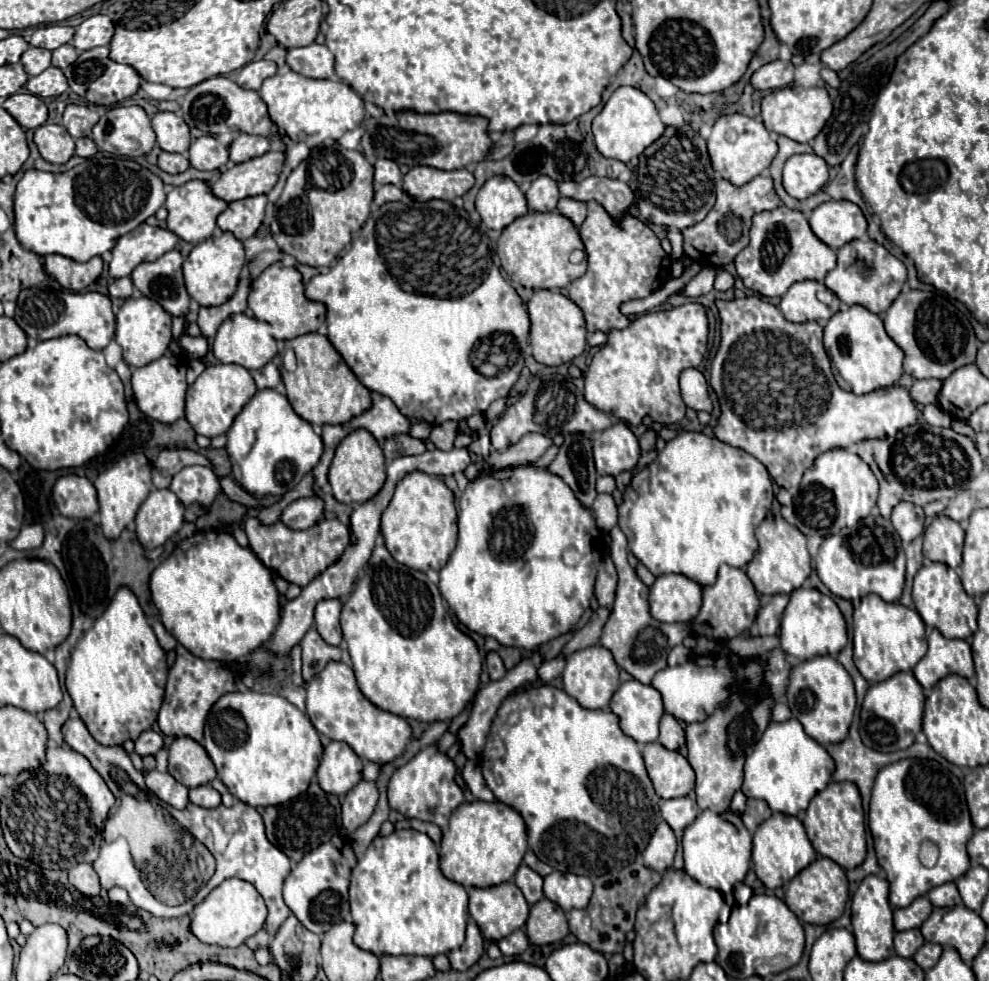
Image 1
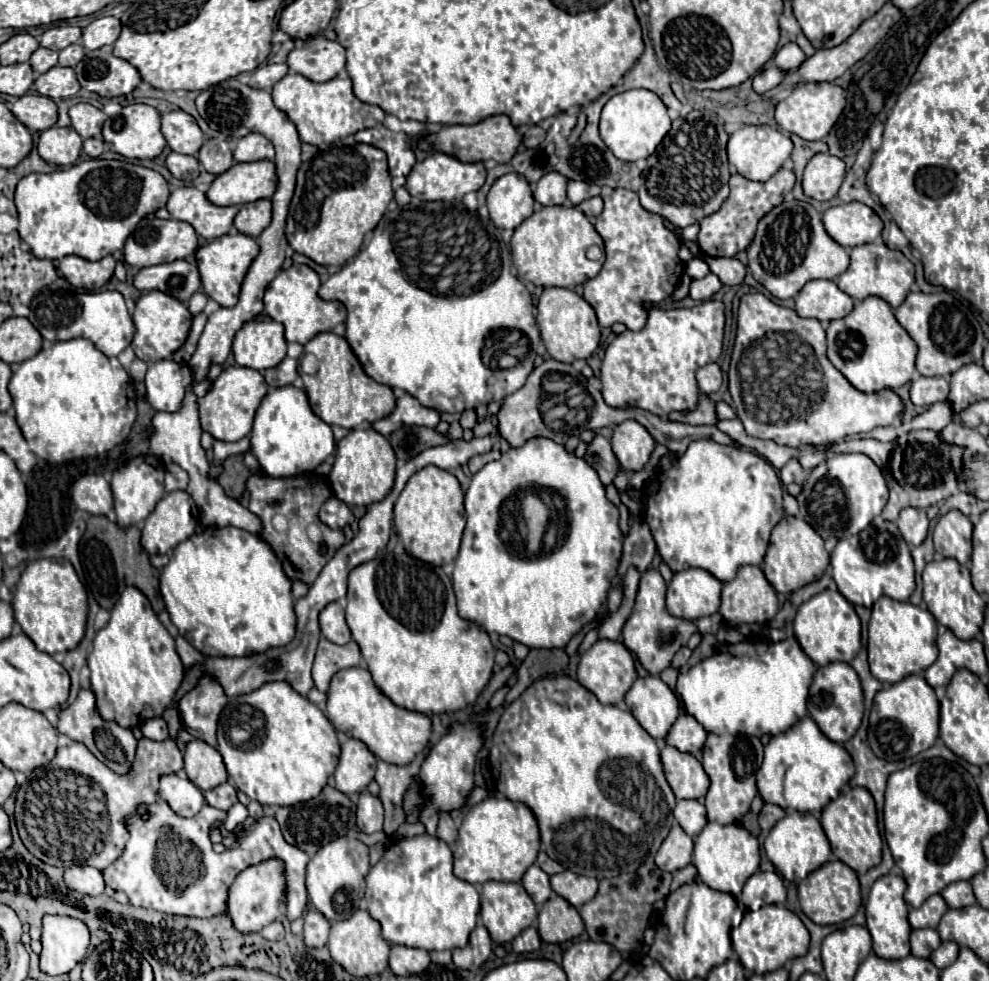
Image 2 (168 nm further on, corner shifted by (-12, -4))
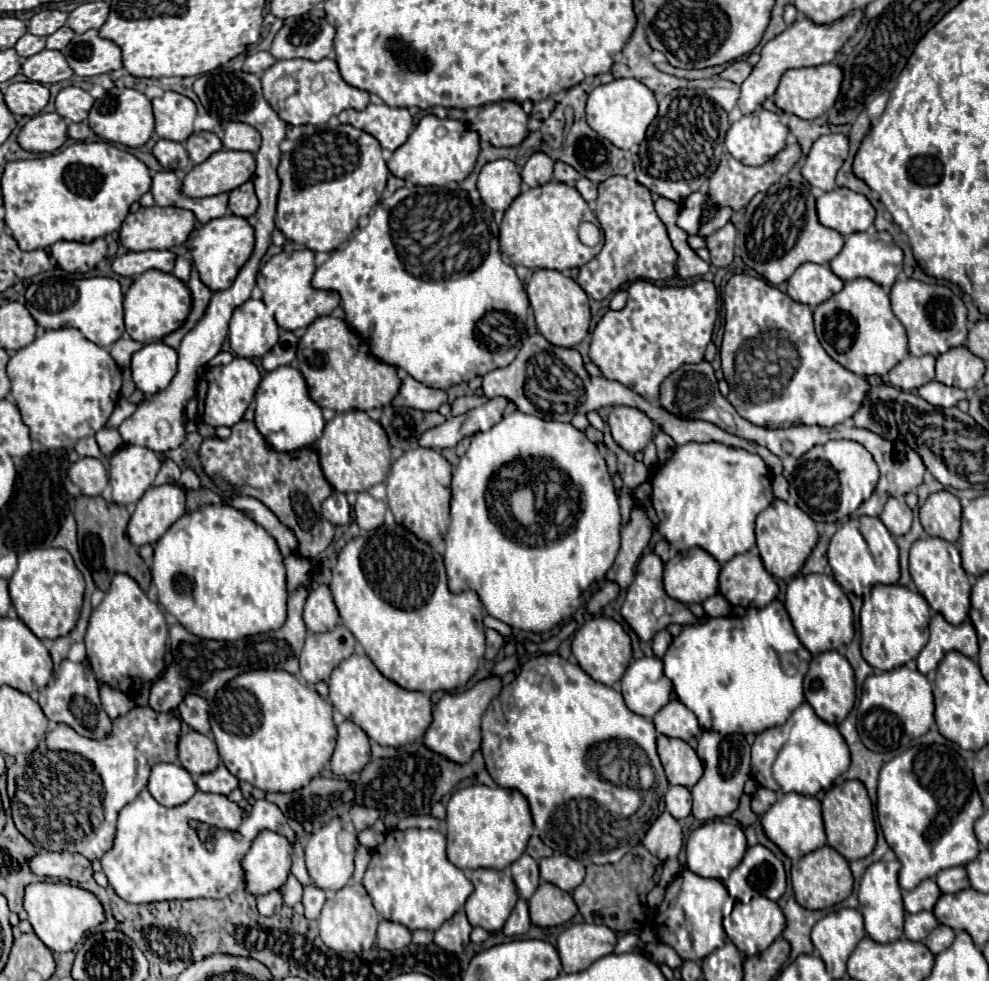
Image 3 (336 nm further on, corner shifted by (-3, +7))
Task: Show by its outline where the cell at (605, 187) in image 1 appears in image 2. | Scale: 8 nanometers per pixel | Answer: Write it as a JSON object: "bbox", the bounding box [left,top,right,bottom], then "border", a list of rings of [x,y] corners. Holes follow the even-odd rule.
{"bbox":[567,181,601,205],"border":[[[569,181],[569,185],[567,185],[567,199],[573,205],[579,205],[581,201],[591,199],[593,195],[599,195],[599,193],[601,193],[601,189],[597,185],[589,185],[583,181]]]}

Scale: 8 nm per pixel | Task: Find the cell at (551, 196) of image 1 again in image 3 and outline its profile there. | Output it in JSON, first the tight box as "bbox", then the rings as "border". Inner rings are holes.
{"bbox":[522,152,554,188],"border":[[[544,152],[532,154],[526,166],[522,168],[522,180],[530,188],[538,188],[542,184],[552,182],[552,174],[554,174],[554,160],[548,158]]]}

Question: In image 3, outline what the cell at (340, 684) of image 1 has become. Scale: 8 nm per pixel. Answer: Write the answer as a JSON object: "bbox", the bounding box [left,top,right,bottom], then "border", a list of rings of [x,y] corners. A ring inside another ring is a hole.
{"bbox":[330,654,432,746],"border":[[[352,654],[348,660],[342,660],[330,676],[330,702],[332,706],[344,714],[346,720],[358,724],[370,740],[380,746],[404,746],[424,736],[426,728],[432,720],[432,702],[422,692],[410,692],[400,688],[398,684],[384,678],[368,656]]]}

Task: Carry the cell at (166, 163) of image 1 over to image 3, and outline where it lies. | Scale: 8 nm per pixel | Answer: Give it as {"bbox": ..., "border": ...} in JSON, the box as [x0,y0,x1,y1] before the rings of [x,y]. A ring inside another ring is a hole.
{"bbox":[152,140,190,172],"border":[[[158,140],[152,154],[156,156],[156,160],[166,168],[166,170],[174,170],[174,172],[182,172],[190,166],[190,158],[186,148],[180,142],[172,142],[172,140]]]}

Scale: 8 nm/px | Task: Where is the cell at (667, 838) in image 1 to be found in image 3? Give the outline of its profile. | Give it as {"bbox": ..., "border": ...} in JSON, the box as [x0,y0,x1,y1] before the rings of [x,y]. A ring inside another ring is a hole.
{"bbox":[642,812,684,860],"border":[[[662,812],[642,840],[642,844],[648,848],[648,852],[658,856],[660,860],[668,860],[668,858],[678,856],[682,842],[684,842],[682,828],[672,818],[670,812]]]}

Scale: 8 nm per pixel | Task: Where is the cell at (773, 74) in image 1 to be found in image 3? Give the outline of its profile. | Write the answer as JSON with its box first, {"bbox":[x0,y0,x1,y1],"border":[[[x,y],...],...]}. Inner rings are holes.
{"bbox":[720,60,752,84],"border":[[[738,60],[738,62],[732,62],[732,66],[728,70],[724,70],[720,74],[720,78],[726,78],[726,80],[736,82],[736,84],[742,84],[750,74],[752,74],[752,64],[748,64],[746,60]]]}

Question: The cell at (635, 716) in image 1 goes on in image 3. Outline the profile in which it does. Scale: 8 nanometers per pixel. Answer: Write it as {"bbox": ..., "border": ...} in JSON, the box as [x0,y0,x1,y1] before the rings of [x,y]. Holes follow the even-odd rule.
{"bbox":[620,656,672,718],"border":[[[656,656],[634,660],[620,686],[626,706],[644,718],[652,718],[670,702],[672,682],[664,676],[662,660]]]}

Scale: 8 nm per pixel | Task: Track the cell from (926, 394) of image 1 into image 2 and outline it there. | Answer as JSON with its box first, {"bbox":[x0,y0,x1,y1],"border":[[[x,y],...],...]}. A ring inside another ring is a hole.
{"bbox":[911,377,949,407],"border":[[[917,377],[911,381],[911,403],[929,407],[937,401],[945,401],[949,395],[949,381],[945,377]]]}

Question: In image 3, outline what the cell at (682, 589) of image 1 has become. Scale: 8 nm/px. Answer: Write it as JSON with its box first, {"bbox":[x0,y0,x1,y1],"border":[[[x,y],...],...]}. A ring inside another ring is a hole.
{"bbox":[664,548,720,604],"border":[[[690,548],[664,566],[664,590],[684,604],[702,604],[718,592],[720,564],[704,550]]]}

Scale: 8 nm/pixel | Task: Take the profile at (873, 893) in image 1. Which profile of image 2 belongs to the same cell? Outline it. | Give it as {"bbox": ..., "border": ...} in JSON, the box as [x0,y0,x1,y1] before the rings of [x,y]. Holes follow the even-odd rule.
{"bbox":[865,875,911,959],"border":[[[883,875],[875,881],[871,887],[867,905],[865,905],[865,915],[867,915],[867,929],[873,937],[873,951],[875,955],[881,955],[883,959],[901,959],[909,955],[909,935],[911,935],[911,925],[907,921],[907,903],[903,899],[905,893],[905,879],[901,875]]]}

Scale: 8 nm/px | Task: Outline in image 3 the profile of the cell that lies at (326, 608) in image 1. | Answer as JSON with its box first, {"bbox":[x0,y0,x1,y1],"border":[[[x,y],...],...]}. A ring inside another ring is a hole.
{"bbox":[304,584,340,632],"border":[[[318,584],[310,590],[304,606],[304,622],[310,632],[328,632],[336,628],[340,616],[334,606],[332,594],[326,584]]]}

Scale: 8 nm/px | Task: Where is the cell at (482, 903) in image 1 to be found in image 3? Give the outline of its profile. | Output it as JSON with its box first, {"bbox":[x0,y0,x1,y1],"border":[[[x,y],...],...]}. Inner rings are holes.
{"bbox":[464,868,520,932],"border":[[[478,868],[472,870],[470,880],[474,884],[474,892],[464,904],[470,924],[480,926],[486,932],[502,930],[520,898],[512,876],[504,870]]]}

